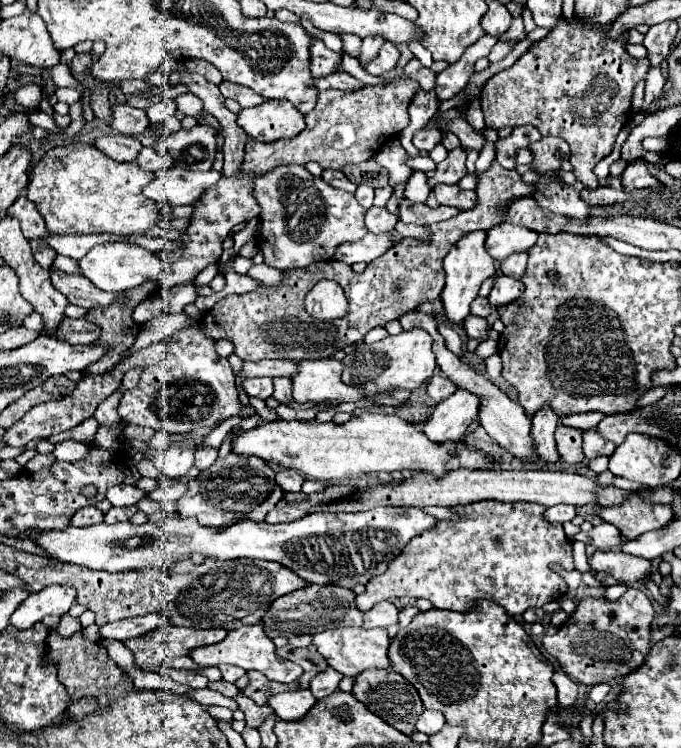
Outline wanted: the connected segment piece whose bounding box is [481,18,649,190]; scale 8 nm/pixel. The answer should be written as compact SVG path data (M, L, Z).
M573 18L571 22L563 20L543 40L535 42L533 48L511 68L495 74L481 92L481 108L485 114L485 124L489 128L499 130L503 126L513 128L519 124L533 124L543 136L563 138L571 146L573 174L579 182L583 182L587 190L595 190L599 186L593 168L599 160L611 154L619 130L629 122L633 88L647 76L649 70L647 60L635 60L625 52L627 32L625 36L621 36L621 40L609 40L609 36L605 36L605 28L609 26L581 24L577 18Z

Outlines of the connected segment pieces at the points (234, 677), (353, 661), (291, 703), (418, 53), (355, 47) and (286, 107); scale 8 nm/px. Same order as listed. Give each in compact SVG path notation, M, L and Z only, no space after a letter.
M221 664L219 670L221 670L221 674L223 674L223 680L227 680L227 682L231 682L231 684L235 684L235 682L245 674L245 670L241 670L241 668L237 668L237 666L229 666L229 664Z
M337 628L337 630L325 630L313 636L313 644L317 650L325 656L327 664L333 666L337 672L345 676L357 676L363 670L369 668L391 668L389 658L387 658L387 648L389 648L389 636L385 628Z
M309 688L295 690L295 692L281 692L269 698L269 706L281 720L301 720L313 706L317 698L311 694Z
M411 42L408 44L409 50L415 58L417 58L423 66L430 68L434 62L431 53L422 46L420 42Z
M341 34L343 40L343 52L349 54L351 58L359 58L361 54L361 38L353 36L353 34Z
M265 100L261 106L243 108L237 114L237 124L249 138L265 144L295 138L305 128L303 114L285 100Z

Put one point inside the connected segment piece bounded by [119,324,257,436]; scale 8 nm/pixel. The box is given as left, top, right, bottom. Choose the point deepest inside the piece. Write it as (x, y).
(193, 387)

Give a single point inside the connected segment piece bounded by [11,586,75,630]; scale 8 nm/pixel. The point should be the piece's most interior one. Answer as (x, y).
(56, 600)

